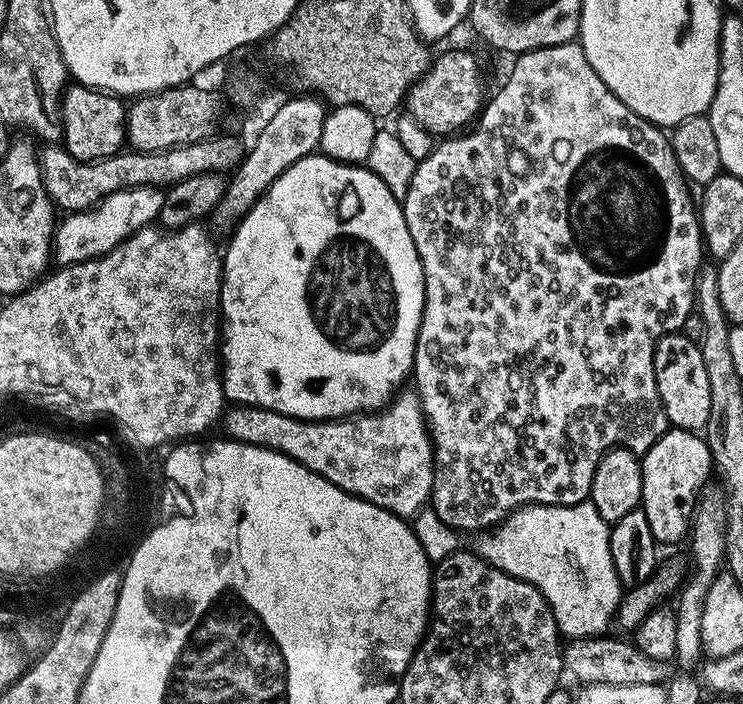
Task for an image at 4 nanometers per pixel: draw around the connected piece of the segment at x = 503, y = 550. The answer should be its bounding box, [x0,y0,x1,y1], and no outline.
[472,500,624,638]

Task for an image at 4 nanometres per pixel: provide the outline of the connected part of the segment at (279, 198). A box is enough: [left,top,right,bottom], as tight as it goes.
[220,154,424,420]

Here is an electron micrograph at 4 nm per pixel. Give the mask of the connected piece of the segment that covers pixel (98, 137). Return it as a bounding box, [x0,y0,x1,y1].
[58,83,126,160]

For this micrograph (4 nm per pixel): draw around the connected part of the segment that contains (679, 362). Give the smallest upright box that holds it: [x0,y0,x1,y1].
[654,332,710,432]

